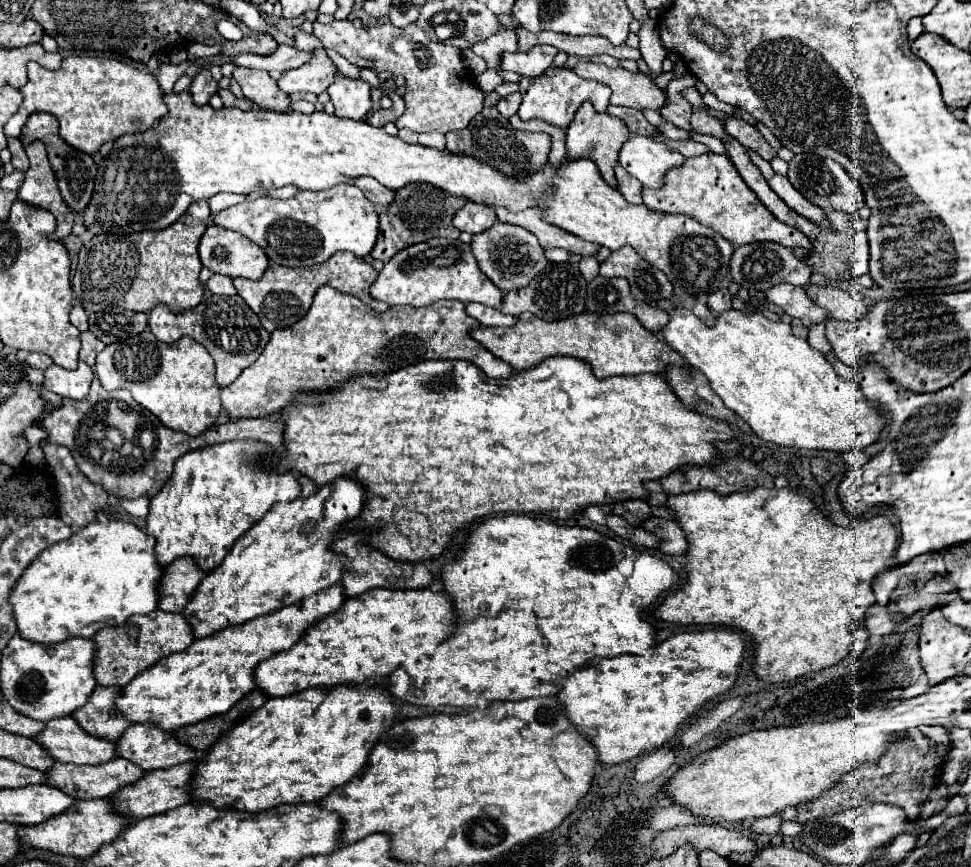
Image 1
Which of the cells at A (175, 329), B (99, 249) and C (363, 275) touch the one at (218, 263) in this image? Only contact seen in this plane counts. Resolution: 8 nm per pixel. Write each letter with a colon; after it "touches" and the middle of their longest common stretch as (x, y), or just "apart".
A: apart
B: touches (199, 244)
C: touches (252, 279)

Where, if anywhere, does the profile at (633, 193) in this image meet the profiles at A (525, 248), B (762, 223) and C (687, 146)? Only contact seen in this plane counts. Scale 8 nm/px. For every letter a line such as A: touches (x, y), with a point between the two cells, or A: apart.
A: apart
B: touches (641, 195)
C: apart

